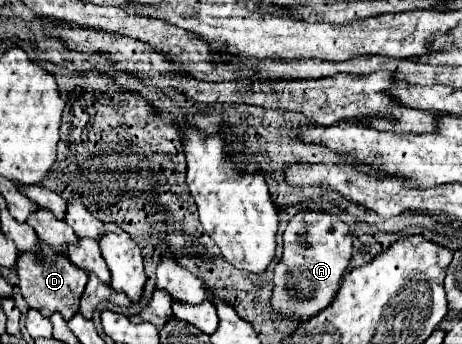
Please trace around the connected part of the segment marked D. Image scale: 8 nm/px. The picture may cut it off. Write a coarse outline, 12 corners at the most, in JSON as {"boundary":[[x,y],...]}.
{"boundary":[[40,240],[20,252],[18,286],[44,316],[78,312],[88,274]]}

